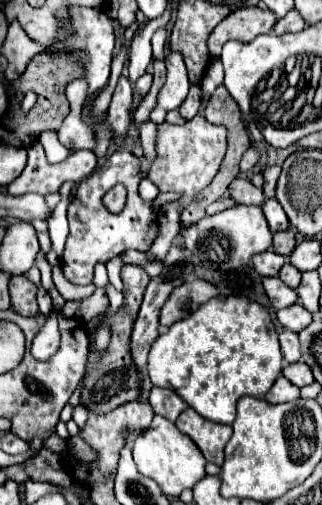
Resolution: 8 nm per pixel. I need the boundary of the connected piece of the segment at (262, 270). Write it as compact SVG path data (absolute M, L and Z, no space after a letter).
M266 250L262 254L256 254L252 258L252 262L254 262L254 270L260 276L278 276L278 272L284 266L286 258L284 256L278 256L274 250Z

